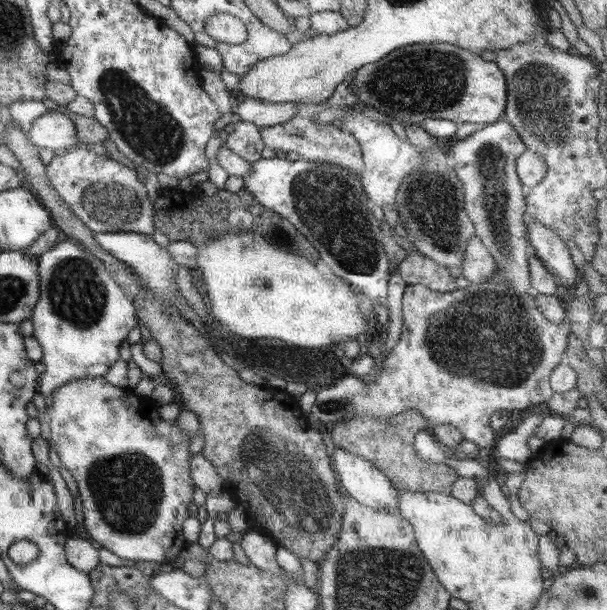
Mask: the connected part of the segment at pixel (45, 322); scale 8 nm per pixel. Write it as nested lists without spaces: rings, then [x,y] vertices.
[[[68,238],[56,243],[38,259],[38,277],[40,299],[31,313],[33,325],[32,337],[42,346],[45,371],[39,379],[38,392],[45,397],[65,382],[80,380],[87,377],[104,376],[111,365],[119,357],[122,342],[128,339],[129,332],[139,325],[135,303],[121,290],[119,284],[113,282],[106,264],[87,252],[74,239]]]

